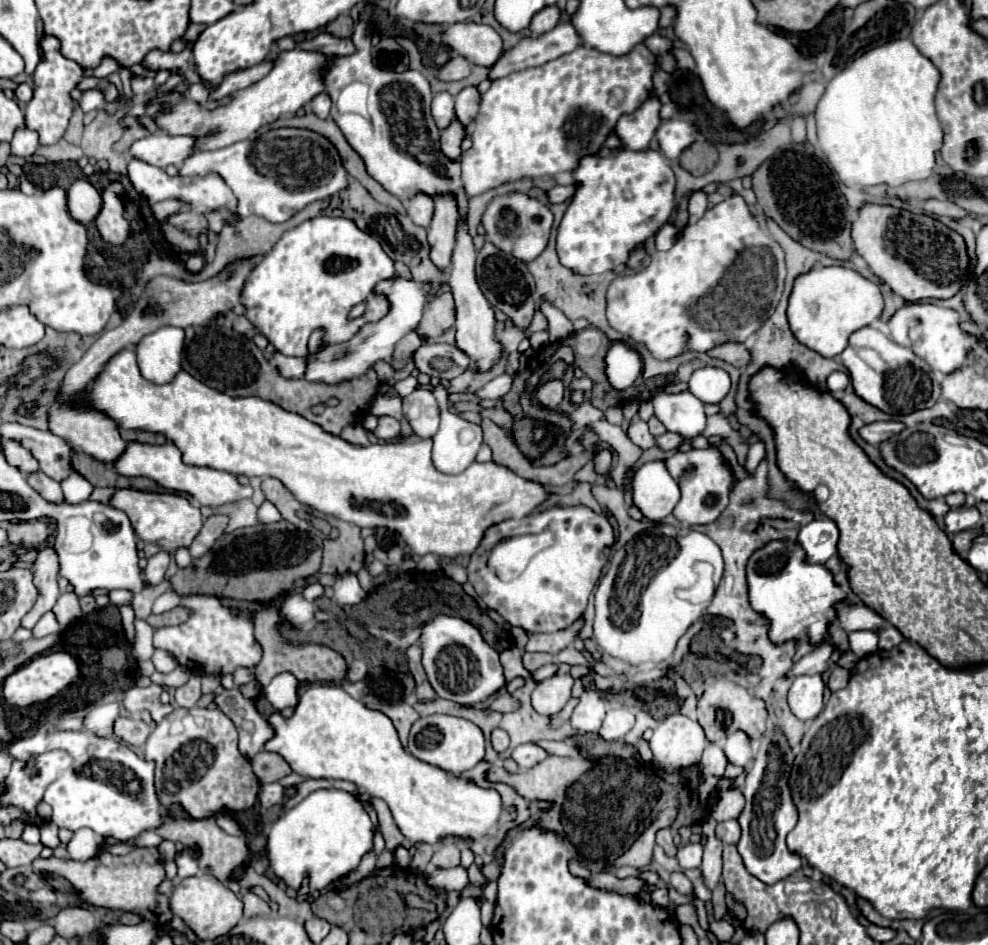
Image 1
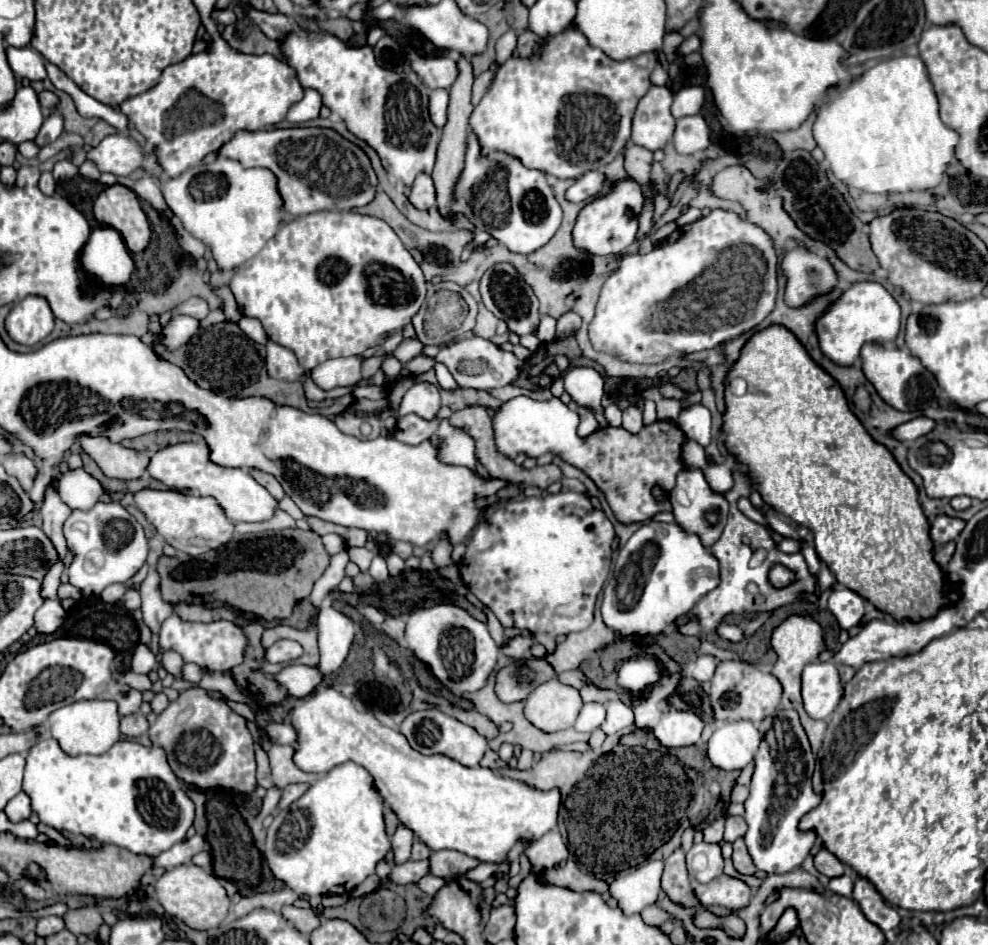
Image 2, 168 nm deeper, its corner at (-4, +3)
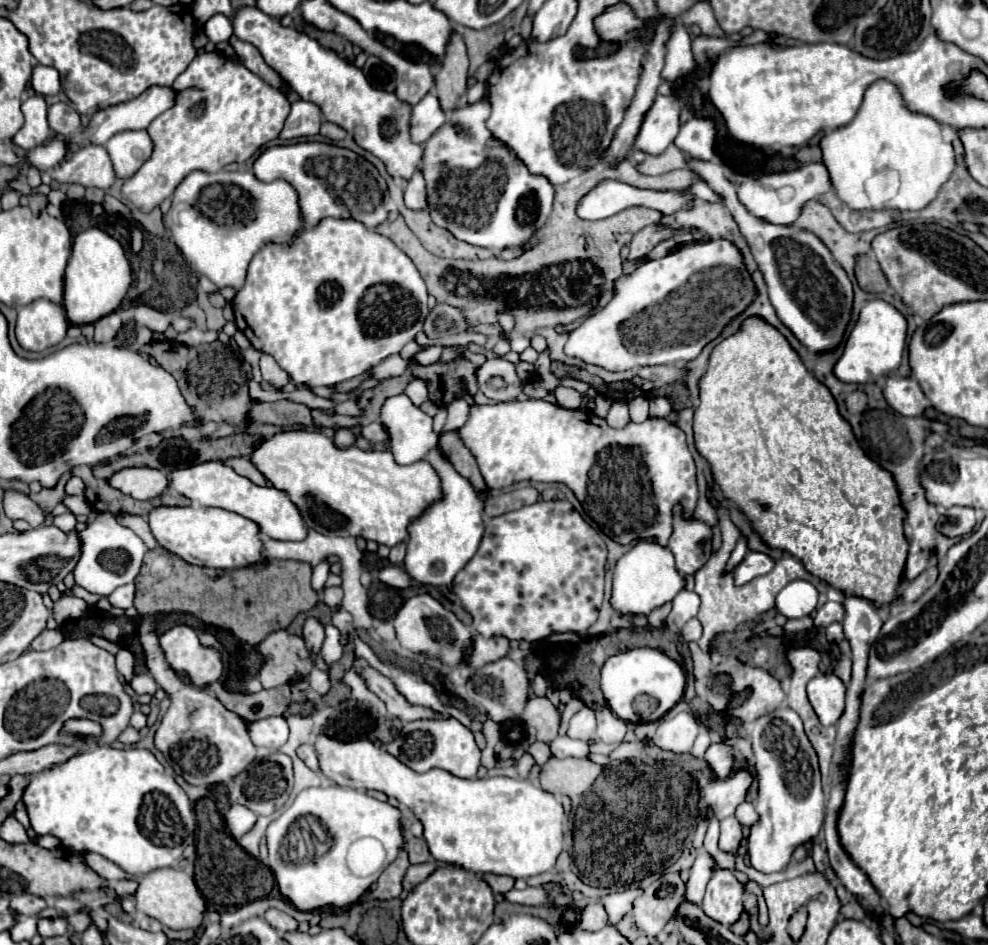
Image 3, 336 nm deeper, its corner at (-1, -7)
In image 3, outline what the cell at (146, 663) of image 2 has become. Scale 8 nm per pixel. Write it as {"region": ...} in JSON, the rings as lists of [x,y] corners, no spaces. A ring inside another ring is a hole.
{"region":[[[135,674],[132,678],[132,688],[136,690],[136,694],[154,694],[158,690],[158,684],[149,674]]]}

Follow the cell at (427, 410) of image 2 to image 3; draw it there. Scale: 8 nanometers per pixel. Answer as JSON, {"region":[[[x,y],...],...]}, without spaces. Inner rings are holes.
{"region":[[[412,380],[404,392],[414,406],[422,406],[428,400],[428,390],[426,390],[426,382],[424,380]]]}

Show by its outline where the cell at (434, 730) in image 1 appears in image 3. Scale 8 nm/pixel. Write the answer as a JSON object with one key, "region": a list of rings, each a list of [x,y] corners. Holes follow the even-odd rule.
{"region":[[[446,716],[444,720],[416,720],[404,724],[400,736],[386,744],[386,750],[416,772],[442,768],[458,778],[476,778],[480,768],[480,748],[476,746],[472,732],[452,716]]]}

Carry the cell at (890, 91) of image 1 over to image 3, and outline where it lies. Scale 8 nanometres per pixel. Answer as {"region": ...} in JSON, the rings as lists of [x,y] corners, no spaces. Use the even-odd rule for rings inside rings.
{"region":[[[876,80],[868,86],[862,106],[850,124],[826,130],[820,138],[822,162],[830,174],[832,188],[854,210],[922,210],[940,192],[944,182],[948,182],[954,166],[956,154],[952,142],[956,136],[953,128],[940,125],[932,116],[912,112],[898,86],[888,80]]]}

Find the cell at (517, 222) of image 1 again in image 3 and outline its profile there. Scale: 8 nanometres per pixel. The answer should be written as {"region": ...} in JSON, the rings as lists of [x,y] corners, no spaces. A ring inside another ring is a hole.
{"region":[[[486,98],[472,106],[464,104],[450,112],[444,126],[426,142],[422,174],[428,186],[428,206],[432,220],[440,228],[452,232],[458,240],[490,250],[518,248],[528,244],[536,230],[548,222],[554,204],[554,188],[544,176],[530,174],[528,168],[514,156],[514,152],[510,152],[500,140],[492,136],[492,132],[486,128],[488,114],[490,106],[486,104]]]}

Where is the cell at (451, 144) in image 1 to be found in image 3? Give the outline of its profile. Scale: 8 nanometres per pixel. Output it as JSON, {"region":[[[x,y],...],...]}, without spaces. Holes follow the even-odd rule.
{"region":[[[454,34],[450,40],[450,48],[446,48],[446,56],[440,72],[436,74],[434,94],[440,100],[444,112],[456,110],[460,106],[460,98],[468,90],[468,56],[466,46],[460,34]]]}

